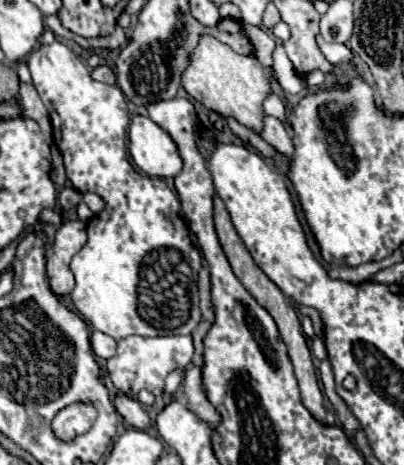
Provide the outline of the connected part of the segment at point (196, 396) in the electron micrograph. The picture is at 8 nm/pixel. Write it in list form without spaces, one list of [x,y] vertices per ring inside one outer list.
[[[190,367],[184,373],[184,383],[182,383],[182,393],[184,393],[184,401],[186,407],[204,423],[212,423],[212,427],[216,427],[216,423],[220,423],[220,417],[216,415],[216,409],[208,403],[204,389],[202,389],[202,369],[200,367]]]

